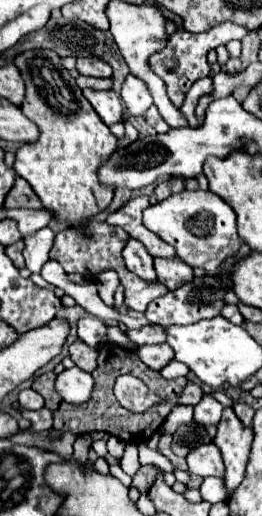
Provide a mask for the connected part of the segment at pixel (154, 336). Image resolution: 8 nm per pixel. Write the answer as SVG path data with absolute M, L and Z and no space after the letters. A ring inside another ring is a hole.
M144 325L140 329L128 331L128 337L136 345L146 345L146 343L164 343L166 341L166 329L160 325Z

